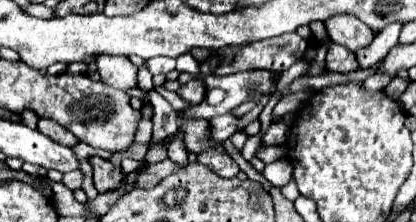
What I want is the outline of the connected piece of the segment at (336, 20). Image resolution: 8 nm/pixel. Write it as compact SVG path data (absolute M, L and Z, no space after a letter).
M332 16L324 24L330 40L346 46L350 52L368 48L374 40L374 32L356 16Z

